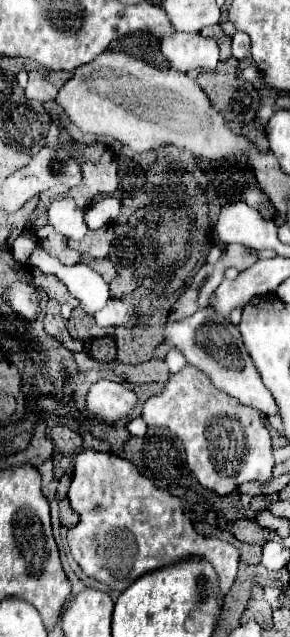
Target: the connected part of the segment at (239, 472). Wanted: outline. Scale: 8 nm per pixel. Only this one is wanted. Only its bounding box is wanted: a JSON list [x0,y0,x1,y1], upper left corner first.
[141,364,273,496]

